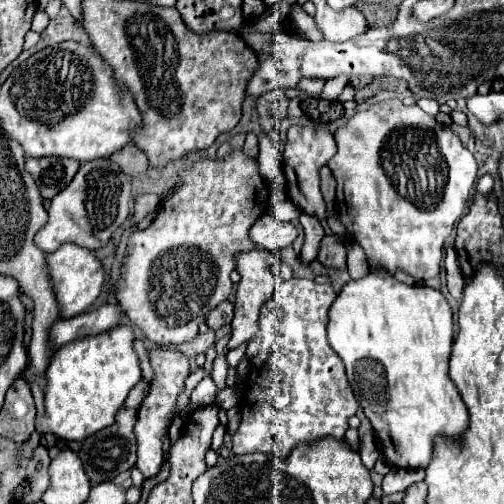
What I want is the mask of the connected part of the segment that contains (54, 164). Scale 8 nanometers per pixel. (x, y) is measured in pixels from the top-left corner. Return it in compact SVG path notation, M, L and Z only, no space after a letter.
M45 156L45 158L27 158L25 168L37 182L41 196L45 200L51 200L61 192L61 184L65 188L73 180L73 176L79 170L79 162L69 158Z

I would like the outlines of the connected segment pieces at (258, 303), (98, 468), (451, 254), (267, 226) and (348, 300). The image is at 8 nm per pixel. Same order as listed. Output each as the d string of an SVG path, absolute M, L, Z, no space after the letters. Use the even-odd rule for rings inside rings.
M253 250L253 252L243 252L237 256L237 272L241 274L241 282L237 286L237 300L235 300L235 318L231 322L233 326L233 336L227 344L229 350L241 346L243 342L251 340L257 332L257 318L259 318L259 310L261 306L273 296L273 292L277 292L277 288L281 286L281 278L277 276L277 266L279 260L275 254L265 252L265 250Z
M121 408L121 412L115 416L115 424L103 428L83 440L81 450L79 450L79 458L85 466L85 472L91 480L91 484L113 480L115 476L119 476L135 466L135 452L137 452L137 440L133 434L135 420L137 420L137 410Z
M453 246L445 248L445 270L447 270L447 288L449 288L449 294L455 300L461 300L461 290L465 286L465 278L463 278L463 272L459 268L457 254L455 254Z
M263 214L257 224L249 230L251 240L265 250L279 252L285 246L291 246L297 238L297 228L291 222L281 222L273 214Z
M371 270L361 280L351 280L329 310L327 338L347 368L349 384L359 406L369 418L381 444L385 462L399 470L427 468L433 460L435 438L461 440L469 428L467 408L453 382L449 380L449 354L453 344L453 314L439 290L429 286L409 286L395 280L385 270Z

